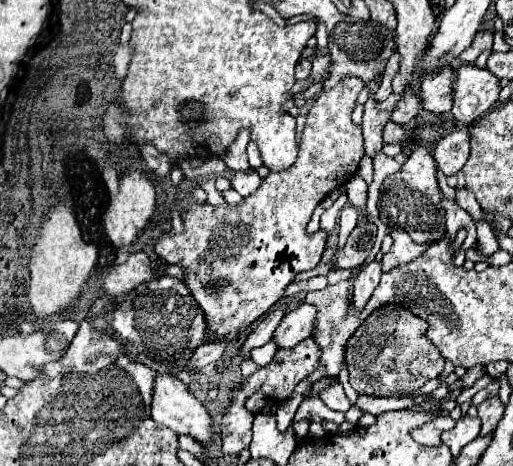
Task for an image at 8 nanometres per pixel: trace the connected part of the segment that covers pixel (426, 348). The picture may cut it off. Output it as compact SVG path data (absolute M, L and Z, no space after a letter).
M387 304L369 314L367 320L355 330L347 342L347 364L349 364L349 382L357 394L369 396L411 396L431 378L437 378L443 372L443 356L427 340L427 322L409 312L407 308L397 308Z

